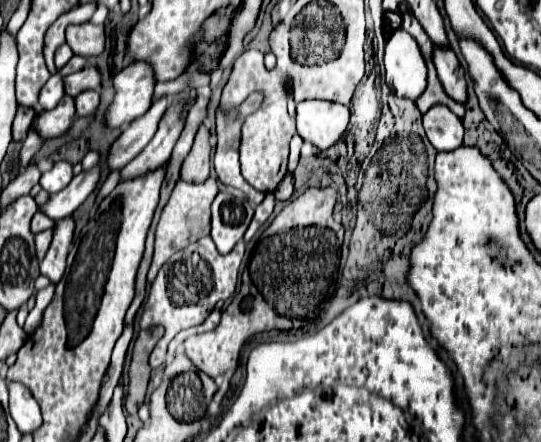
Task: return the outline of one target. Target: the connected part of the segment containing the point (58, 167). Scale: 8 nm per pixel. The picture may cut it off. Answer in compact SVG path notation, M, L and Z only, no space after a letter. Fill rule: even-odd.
M56 162L48 172L42 174L40 178L40 186L48 192L48 194L56 194L60 190L64 190L70 180L74 178L74 170L70 162Z

